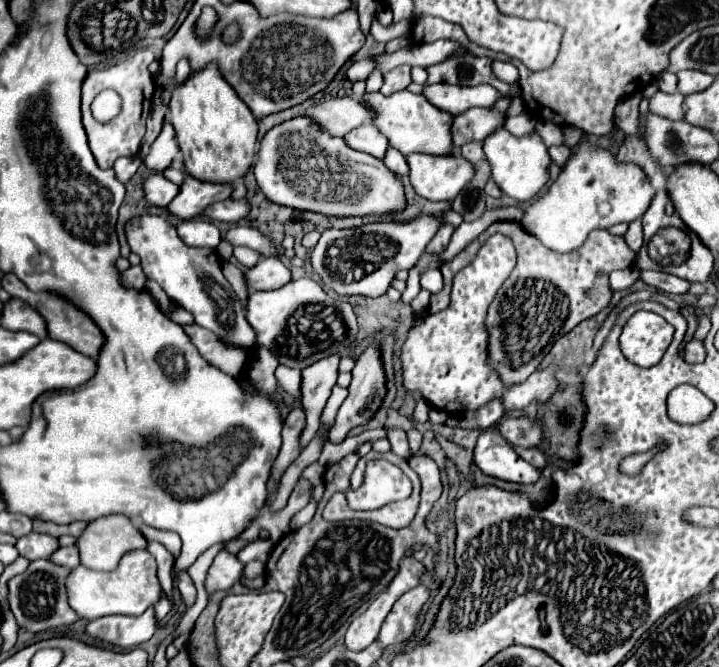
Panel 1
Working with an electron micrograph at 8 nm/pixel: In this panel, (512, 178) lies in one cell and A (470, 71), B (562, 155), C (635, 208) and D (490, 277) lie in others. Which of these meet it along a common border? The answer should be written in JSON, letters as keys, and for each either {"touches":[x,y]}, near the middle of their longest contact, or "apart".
{"A":"apart","B":{"touches":[549,154]},"C":{"touches":[537,197]},"D":"apart"}

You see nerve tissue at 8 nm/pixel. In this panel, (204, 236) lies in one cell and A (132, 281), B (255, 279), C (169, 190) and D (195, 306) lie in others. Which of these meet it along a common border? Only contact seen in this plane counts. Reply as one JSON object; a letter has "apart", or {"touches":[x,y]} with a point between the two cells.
{"A":"apart","B":"apart","C":"apart","D":{"touches":[189,245]}}

